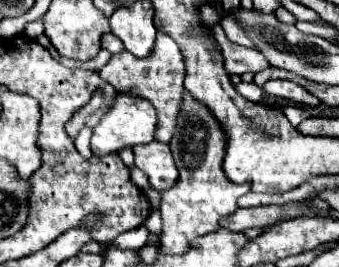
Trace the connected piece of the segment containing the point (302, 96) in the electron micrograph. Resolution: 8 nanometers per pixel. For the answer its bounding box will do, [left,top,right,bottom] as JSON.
[263,81,321,107]

